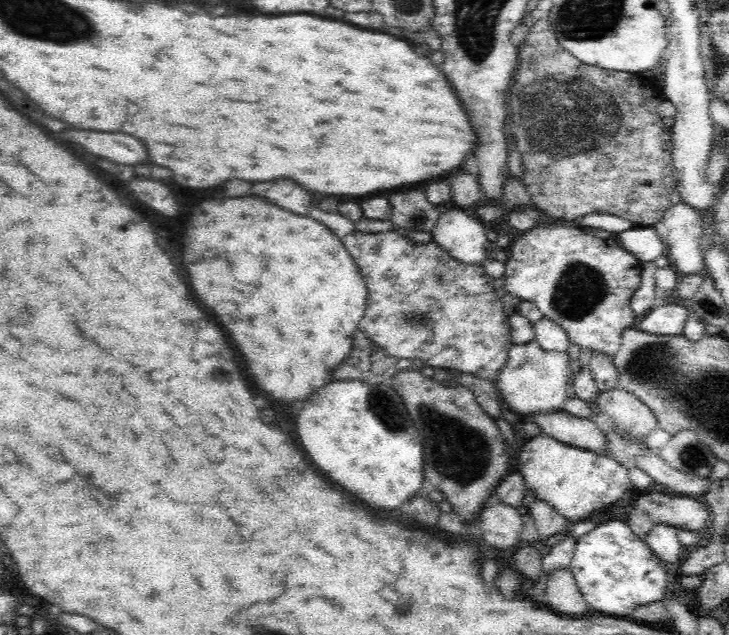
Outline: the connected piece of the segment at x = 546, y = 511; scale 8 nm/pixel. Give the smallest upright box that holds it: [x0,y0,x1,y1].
[528,498,573,539]

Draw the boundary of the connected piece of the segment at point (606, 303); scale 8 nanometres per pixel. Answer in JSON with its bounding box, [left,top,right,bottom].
[501,226,642,358]

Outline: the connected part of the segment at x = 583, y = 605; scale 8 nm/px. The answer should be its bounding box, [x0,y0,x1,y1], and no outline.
[546,568,594,616]

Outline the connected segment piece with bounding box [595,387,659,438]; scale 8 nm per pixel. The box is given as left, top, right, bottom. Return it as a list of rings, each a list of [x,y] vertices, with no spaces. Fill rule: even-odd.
[[[617,387],[612,388],[612,390],[606,390],[606,392],[600,392],[595,402],[604,414],[612,418],[618,430],[628,434],[630,437],[644,438],[656,430],[656,428],[659,428],[656,415],[654,415],[652,409],[627,390]]]

